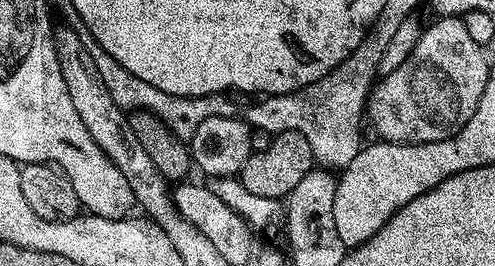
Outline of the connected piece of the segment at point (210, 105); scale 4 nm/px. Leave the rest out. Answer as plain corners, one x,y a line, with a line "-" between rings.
76,22
74,24
75,32
83,36
85,45
89,49
89,57
93,57
93,65
97,65
97,73
101,73
101,81
105,81
105,89
109,89
113,101
124,109
144,109
154,113
159,120
171,130
172,135
179,141
190,141
193,133
197,133
197,125
201,121
209,121
209,117
229,117
233,114
233,108
227,104
228,96
220,93
217,95
198,95
197,97
177,97
149,85
149,81
141,81
141,77
133,77
129,69
125,69
101,45
97,45
97,37
87,31
84,23

